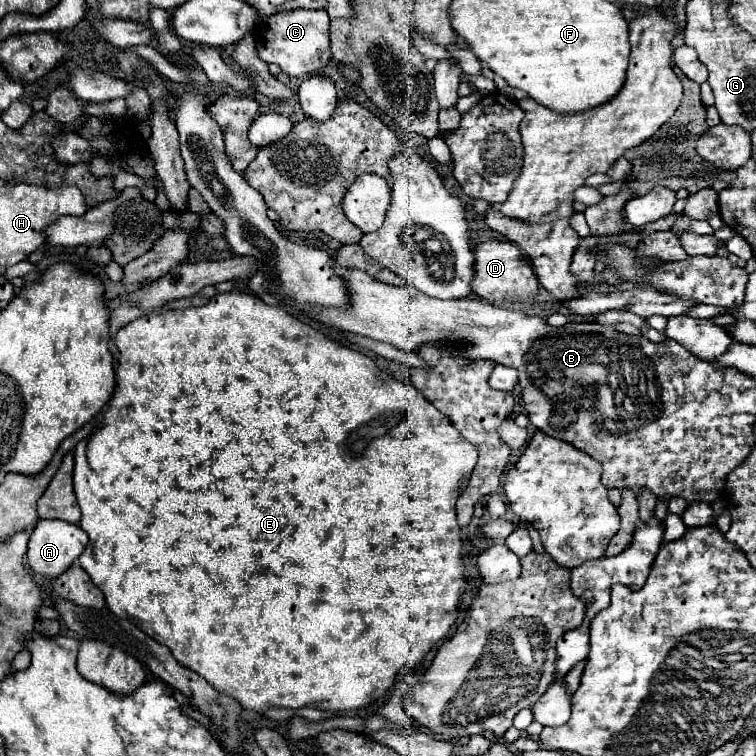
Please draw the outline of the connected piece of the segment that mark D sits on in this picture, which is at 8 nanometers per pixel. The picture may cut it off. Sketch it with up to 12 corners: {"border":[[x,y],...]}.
{"border":[[509,240],[473,246],[471,288],[495,306],[533,300],[539,280]]}

